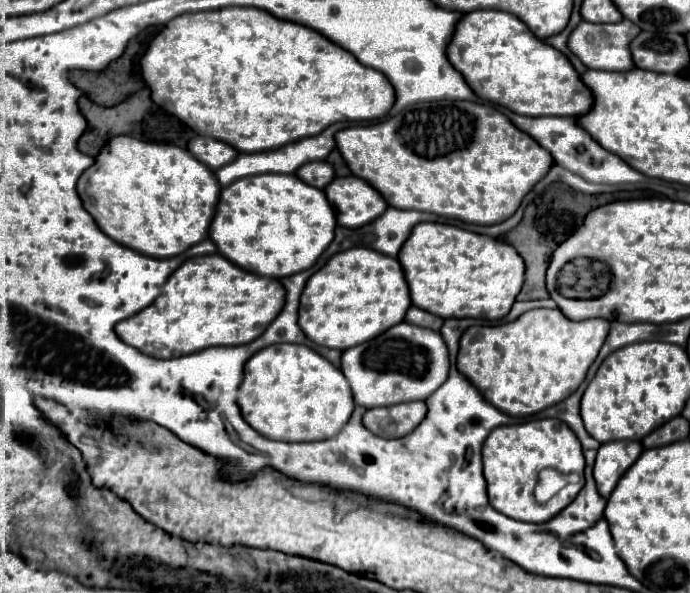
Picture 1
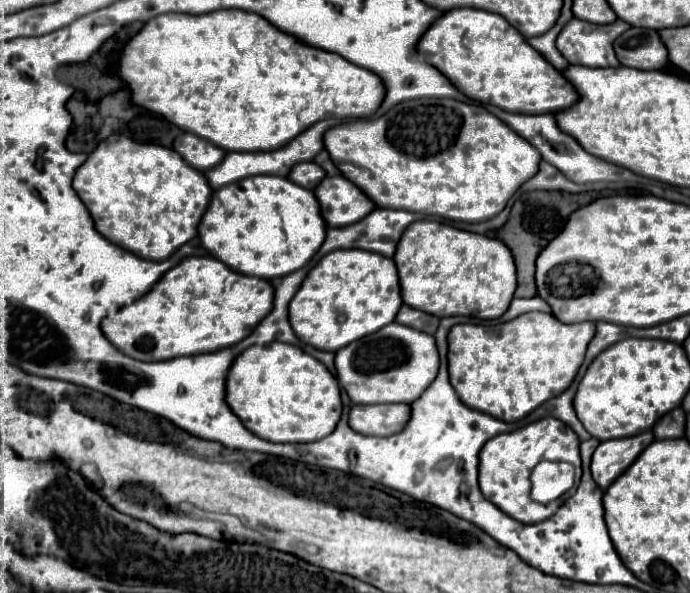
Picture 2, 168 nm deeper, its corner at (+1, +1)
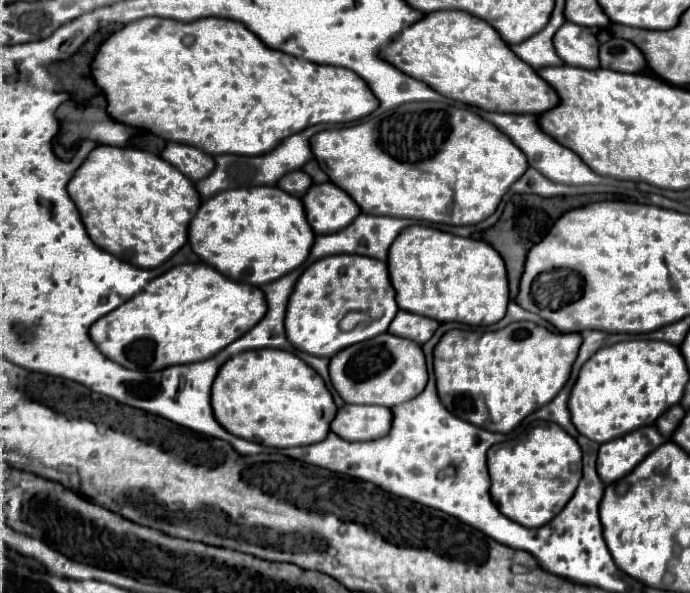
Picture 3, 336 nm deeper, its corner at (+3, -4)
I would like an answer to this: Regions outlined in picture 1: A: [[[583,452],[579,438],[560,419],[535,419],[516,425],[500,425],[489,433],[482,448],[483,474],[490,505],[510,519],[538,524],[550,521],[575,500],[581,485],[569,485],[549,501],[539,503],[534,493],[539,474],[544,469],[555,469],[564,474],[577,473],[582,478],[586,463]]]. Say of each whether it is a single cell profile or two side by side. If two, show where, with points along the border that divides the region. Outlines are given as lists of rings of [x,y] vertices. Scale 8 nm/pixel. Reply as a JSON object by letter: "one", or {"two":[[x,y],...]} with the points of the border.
{"A":"one"}

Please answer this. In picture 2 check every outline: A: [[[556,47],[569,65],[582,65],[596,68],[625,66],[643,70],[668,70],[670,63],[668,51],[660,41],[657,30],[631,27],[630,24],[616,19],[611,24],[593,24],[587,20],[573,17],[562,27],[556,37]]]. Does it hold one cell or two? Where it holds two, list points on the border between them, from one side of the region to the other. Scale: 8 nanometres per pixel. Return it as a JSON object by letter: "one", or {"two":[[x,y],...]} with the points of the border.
{"A":{"two":[[631,27],[622,32],[612,45],[612,51],[619,64]]}}

